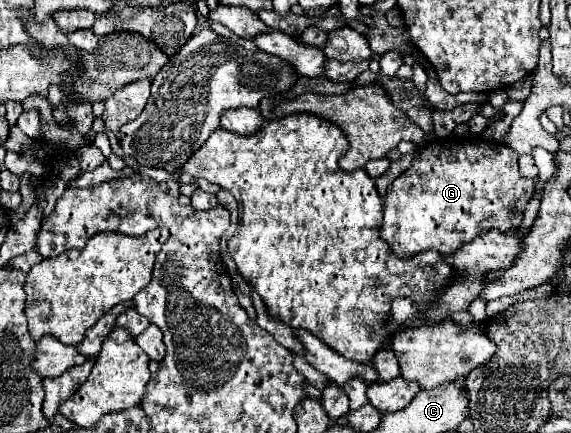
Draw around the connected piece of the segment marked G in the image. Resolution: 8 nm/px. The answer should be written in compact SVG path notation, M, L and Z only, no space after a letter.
M480 136L438 138L424 146L414 158L412 166L388 186L388 192L384 196L384 218L380 236L402 258L408 258L422 250L452 254L464 244L472 242L476 236L490 232L492 228L500 232L510 232L518 228L522 222L522 212L532 194L534 180L520 176L518 154L510 146L500 142L488 142Z

